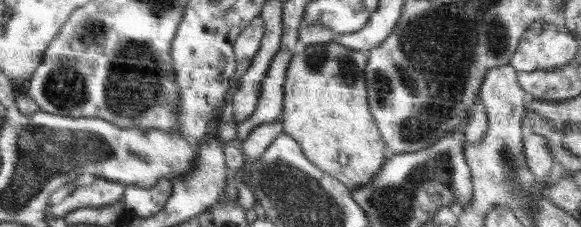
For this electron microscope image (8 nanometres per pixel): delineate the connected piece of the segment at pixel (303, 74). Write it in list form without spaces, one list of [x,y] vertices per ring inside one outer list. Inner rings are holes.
[[[337,42],[313,44],[289,61],[284,85],[282,129],[296,141],[304,156],[322,171],[342,182],[350,191],[371,183],[389,154],[368,107],[364,70],[369,53],[341,46]]]

